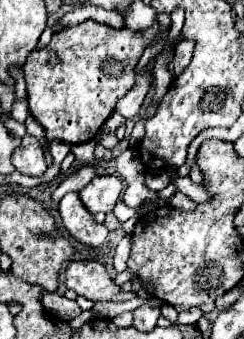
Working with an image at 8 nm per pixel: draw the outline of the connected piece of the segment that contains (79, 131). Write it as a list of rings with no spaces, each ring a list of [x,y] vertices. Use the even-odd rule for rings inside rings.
[[[85,20],[77,26],[55,32],[45,48],[35,48],[23,70],[27,82],[27,104],[31,116],[45,128],[47,138],[67,144],[93,140],[105,120],[113,114],[115,104],[133,88],[135,64],[151,44],[157,30],[157,22],[145,34],[135,34],[127,28],[115,30],[95,20]],[[51,52],[57,52],[59,56],[59,62],[53,68],[47,66]]]

